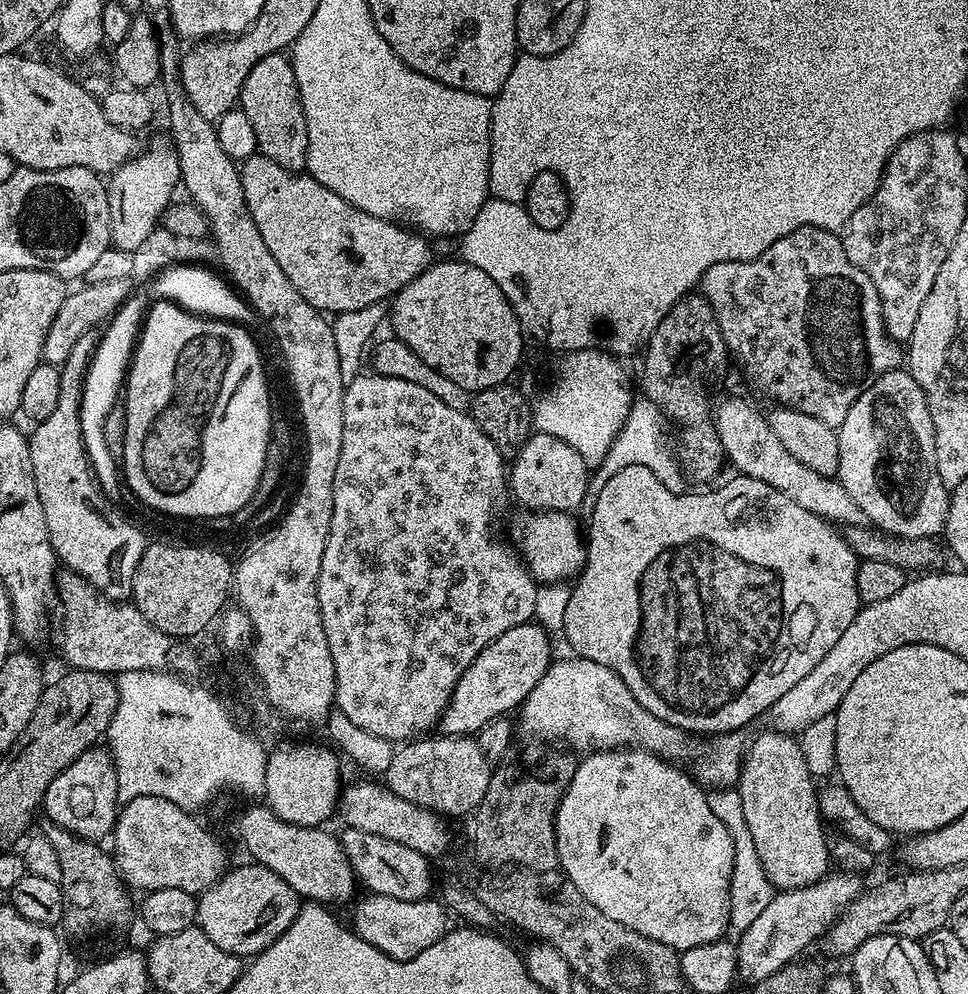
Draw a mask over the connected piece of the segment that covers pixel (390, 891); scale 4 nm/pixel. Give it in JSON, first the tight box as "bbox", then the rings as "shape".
{"bbox":[339,827,433,900],"shape":[[[350,827],[343,831],[339,833],[340,844],[346,850],[346,858],[357,877],[368,886],[369,893],[403,900],[426,900],[433,895],[429,857],[418,854],[418,850],[410,850],[410,846],[402,846],[402,842],[390,842],[390,838],[378,834],[366,834]]]}

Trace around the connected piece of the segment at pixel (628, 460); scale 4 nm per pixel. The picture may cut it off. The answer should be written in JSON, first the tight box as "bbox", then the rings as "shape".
{"bbox":[591,398,686,493],"shape":[[[647,398],[637,399],[633,403],[618,438],[614,438],[606,458],[591,473],[591,491],[593,493],[600,492],[602,486],[606,486],[606,482],[610,478],[614,478],[614,474],[618,474],[618,470],[622,470],[626,466],[646,466],[670,491],[680,492],[685,487],[683,484],[686,484],[686,480],[682,475],[677,457],[673,453],[671,456],[667,446],[664,445],[664,424],[666,425],[666,420],[659,408],[653,406]]]}

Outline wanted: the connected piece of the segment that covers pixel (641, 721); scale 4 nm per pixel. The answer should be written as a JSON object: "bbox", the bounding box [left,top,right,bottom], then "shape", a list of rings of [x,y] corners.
{"bbox":[518,659,746,789],"shape":[[[553,659],[538,686],[530,690],[518,709],[518,740],[525,744],[526,755],[532,756],[536,748],[543,744],[556,744],[559,740],[579,754],[613,748],[641,748],[643,752],[653,752],[669,762],[700,760],[699,779],[713,789],[731,789],[739,781],[746,755],[743,731],[712,734],[707,737],[708,744],[699,744],[696,741],[699,739],[643,708],[614,670],[593,660],[571,659]]]}

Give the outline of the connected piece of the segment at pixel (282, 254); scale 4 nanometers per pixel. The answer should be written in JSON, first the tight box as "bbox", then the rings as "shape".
{"bbox":[238,154,433,314],"shape":[[[259,154],[246,157],[238,169],[248,213],[254,226],[258,226],[258,234],[262,234],[262,242],[266,242],[266,250],[274,254],[274,262],[282,266],[282,274],[286,274],[294,290],[325,314],[353,312],[387,301],[433,263],[429,241],[419,231],[399,228],[383,216],[371,216],[310,175],[289,172]]]}

